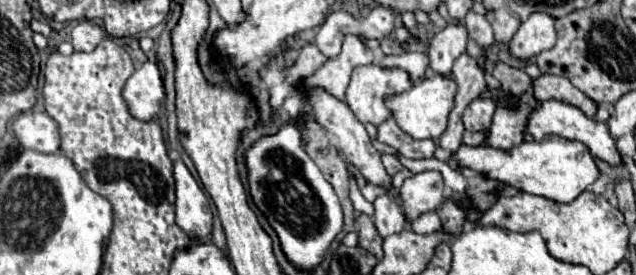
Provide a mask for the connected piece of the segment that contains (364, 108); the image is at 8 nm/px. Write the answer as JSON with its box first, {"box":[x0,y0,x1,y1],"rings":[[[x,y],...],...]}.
{"box":[347,65,413,127],"rings":[[[363,65],[353,71],[347,87],[347,105],[355,117],[367,125],[379,127],[391,117],[391,109],[385,105],[387,95],[399,95],[409,89],[413,81],[401,69],[381,69],[379,65]]]}

